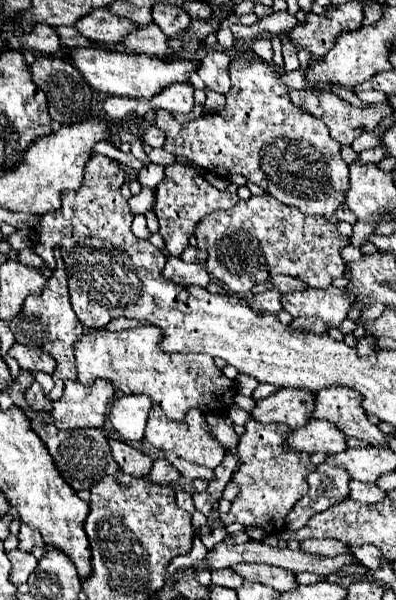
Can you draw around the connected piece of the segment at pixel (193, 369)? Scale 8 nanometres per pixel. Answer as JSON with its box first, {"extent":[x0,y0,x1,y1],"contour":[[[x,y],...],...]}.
{"extent":[74,325,236,421],"contour":[[[144,325],[144,327],[124,329],[124,331],[104,331],[104,329],[98,329],[92,333],[86,331],[82,339],[76,341],[76,347],[74,347],[76,365],[78,365],[78,381],[82,385],[92,385],[98,377],[102,377],[112,381],[112,385],[120,389],[122,393],[144,393],[152,399],[154,405],[162,407],[164,413],[176,421],[182,421],[192,407],[198,407],[202,413],[208,413],[208,411],[224,411],[230,405],[234,405],[234,395],[236,395],[234,381],[222,375],[222,371],[214,365],[212,357],[164,353],[158,347],[160,339],[162,339],[162,333],[154,325]]]}

